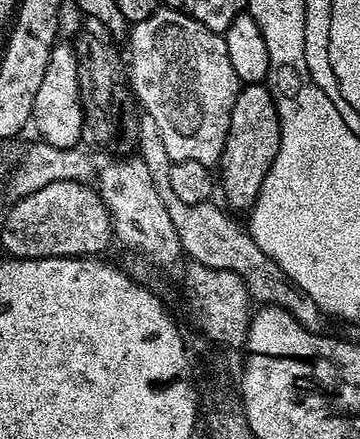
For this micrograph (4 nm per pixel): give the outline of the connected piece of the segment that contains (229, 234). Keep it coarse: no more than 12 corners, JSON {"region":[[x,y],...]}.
{"region":[[165,196],[182,253],[239,274],[308,332],[327,317],[213,202]]}

